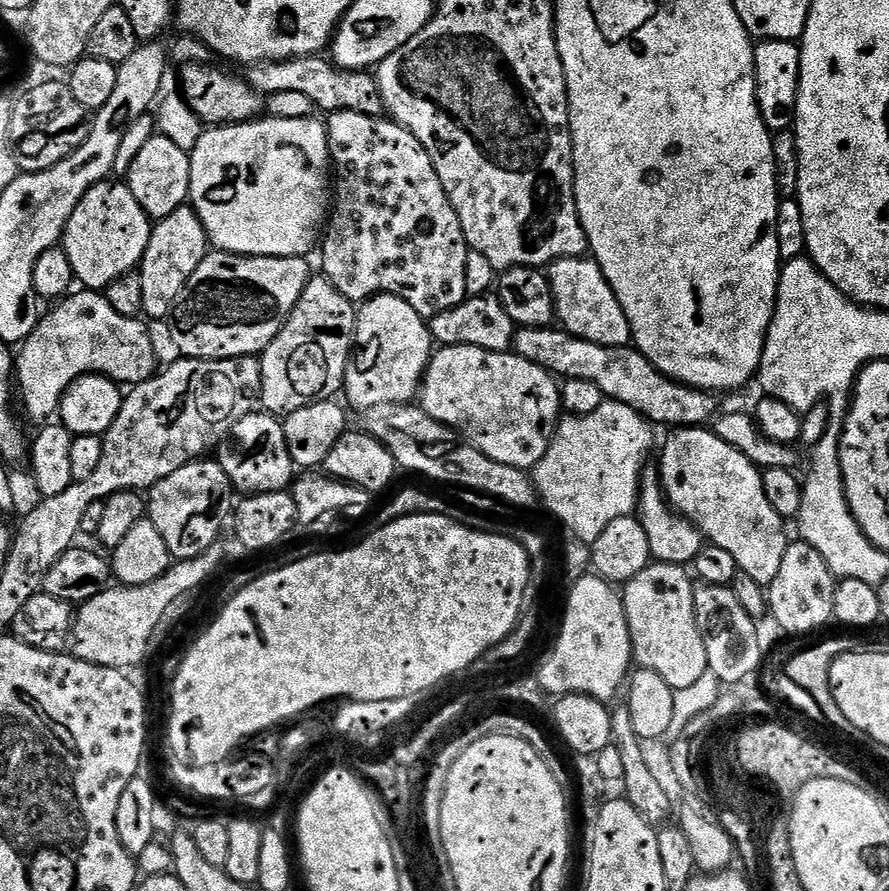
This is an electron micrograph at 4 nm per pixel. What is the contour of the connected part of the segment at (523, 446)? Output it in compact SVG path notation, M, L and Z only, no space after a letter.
M449 344L428 361L418 393L431 420L464 435L480 452L510 468L535 469L562 419L560 384L548 369L518 355Z

